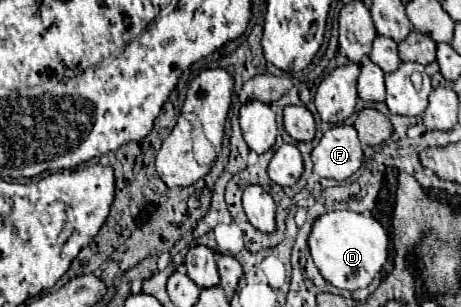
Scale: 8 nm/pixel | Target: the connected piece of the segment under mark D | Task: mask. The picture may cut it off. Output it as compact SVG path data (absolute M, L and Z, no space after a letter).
M331 211L321 215L309 235L309 249L323 279L337 289L355 291L367 287L389 257L389 237L373 217L353 211Z

